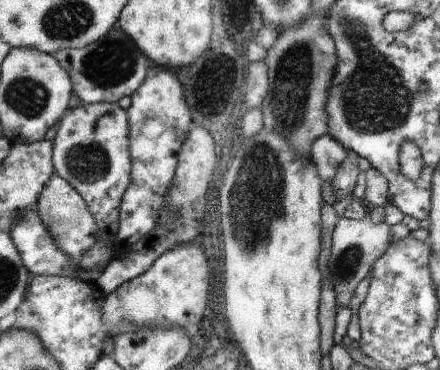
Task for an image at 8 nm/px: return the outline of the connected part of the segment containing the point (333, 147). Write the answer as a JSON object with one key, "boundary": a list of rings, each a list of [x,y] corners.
{"boundary":[[[322,135],[311,148],[311,160],[323,182],[334,180],[339,168],[347,160],[347,152],[334,137]]]}

